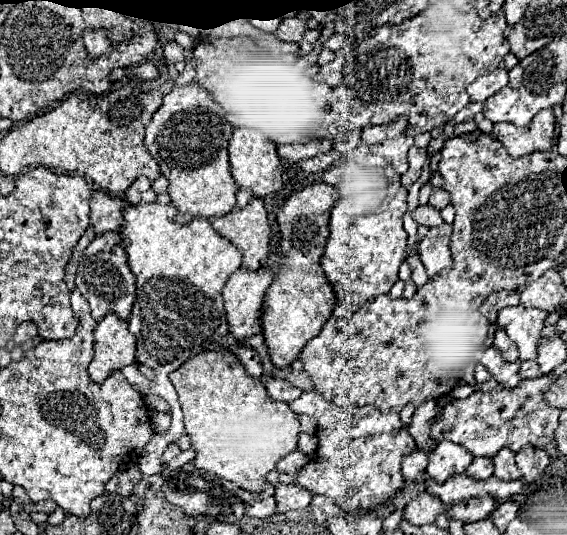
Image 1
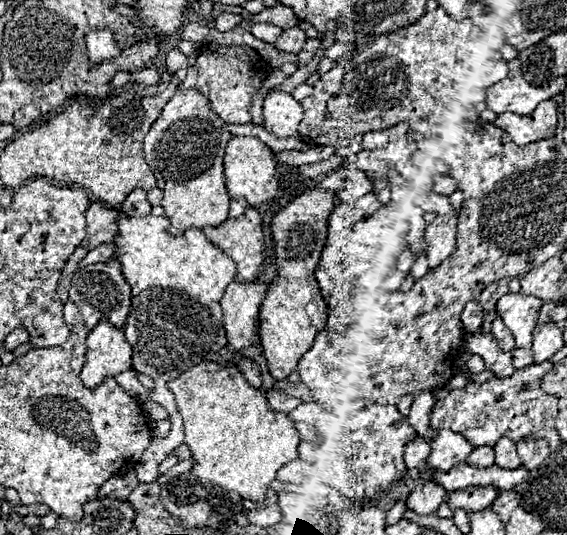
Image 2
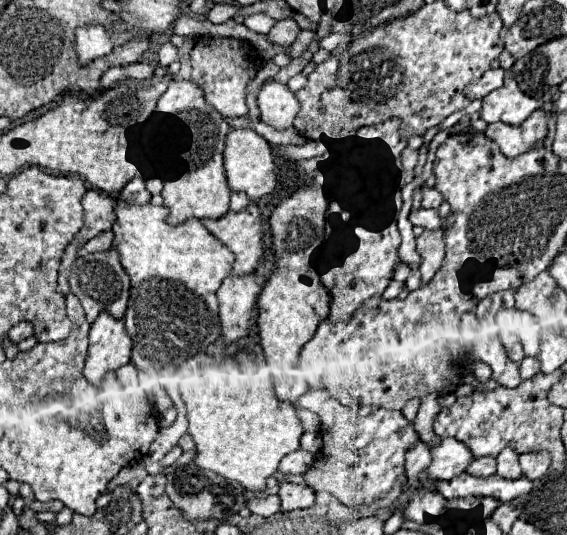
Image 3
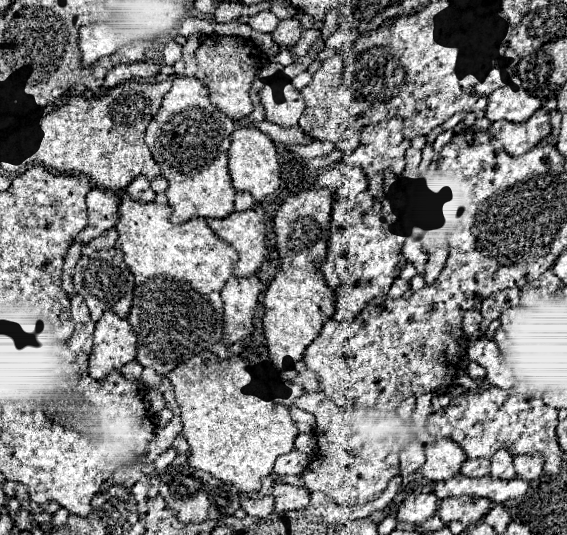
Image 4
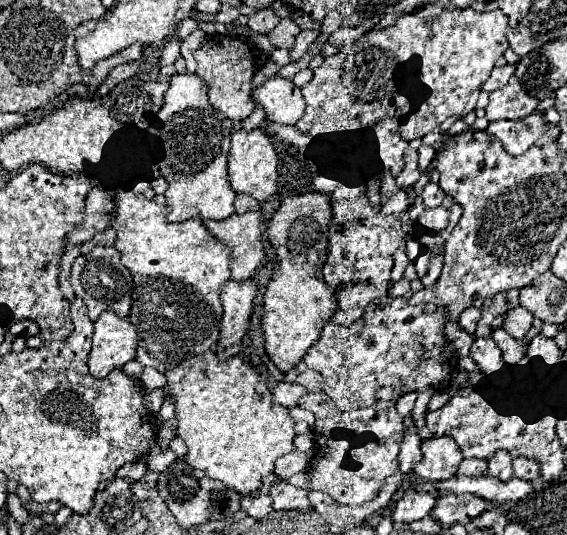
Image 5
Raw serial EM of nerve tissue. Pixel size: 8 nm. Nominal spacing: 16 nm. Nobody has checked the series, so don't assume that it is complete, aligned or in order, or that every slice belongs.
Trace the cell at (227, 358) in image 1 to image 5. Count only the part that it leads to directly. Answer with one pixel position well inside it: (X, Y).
(234, 433)

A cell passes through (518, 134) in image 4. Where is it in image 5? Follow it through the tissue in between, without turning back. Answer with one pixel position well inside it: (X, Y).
(517, 136)

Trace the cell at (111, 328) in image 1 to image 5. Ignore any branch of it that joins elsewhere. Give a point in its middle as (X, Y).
(115, 339)

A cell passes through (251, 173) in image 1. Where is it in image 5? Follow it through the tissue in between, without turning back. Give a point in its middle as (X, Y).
(253, 163)

